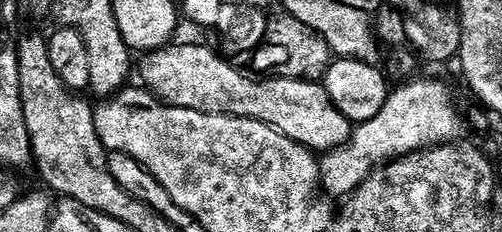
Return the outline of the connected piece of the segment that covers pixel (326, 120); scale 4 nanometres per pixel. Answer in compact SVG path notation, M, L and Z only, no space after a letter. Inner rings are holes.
M175 45L150 51L144 57L147 59L143 67L137 70L137 74L143 77L142 85L160 102L206 114L256 118L293 141L300 142L312 152L335 150L351 139L352 122L332 104L330 96L319 82L298 78L256 80L234 70L225 59L218 58L207 46Z

